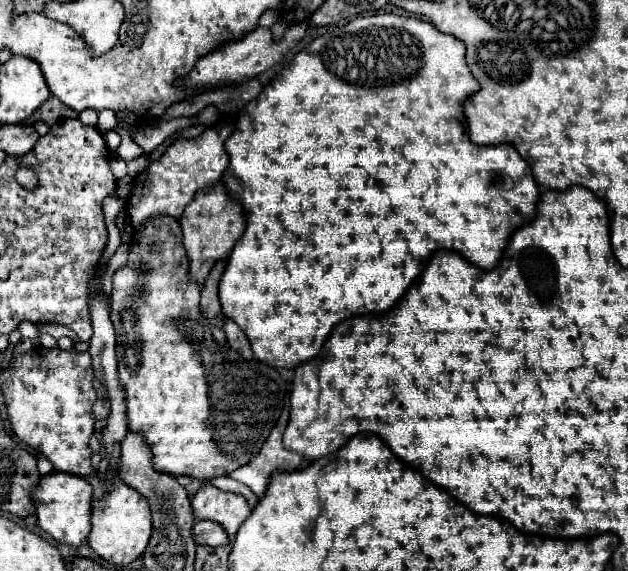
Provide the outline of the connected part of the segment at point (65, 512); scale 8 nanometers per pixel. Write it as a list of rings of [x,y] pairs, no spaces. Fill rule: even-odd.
[[[53,472],[43,476],[33,492],[33,500],[37,506],[37,524],[57,542],[69,546],[85,544],[91,532],[91,494],[91,484],[81,476],[65,472]]]

